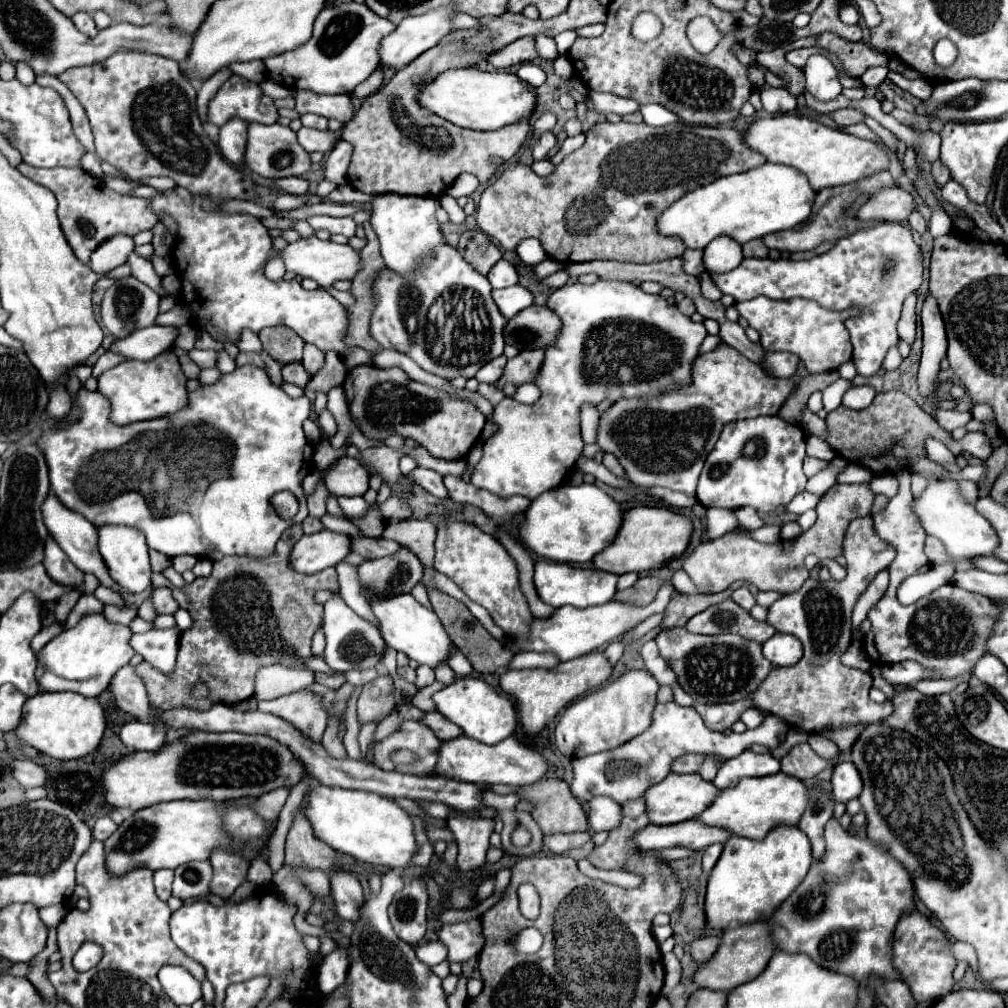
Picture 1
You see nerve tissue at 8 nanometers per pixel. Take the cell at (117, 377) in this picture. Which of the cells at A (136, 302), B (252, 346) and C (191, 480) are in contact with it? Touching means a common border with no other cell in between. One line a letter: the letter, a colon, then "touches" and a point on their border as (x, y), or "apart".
A: apart
B: apart
C: touches (140, 420)

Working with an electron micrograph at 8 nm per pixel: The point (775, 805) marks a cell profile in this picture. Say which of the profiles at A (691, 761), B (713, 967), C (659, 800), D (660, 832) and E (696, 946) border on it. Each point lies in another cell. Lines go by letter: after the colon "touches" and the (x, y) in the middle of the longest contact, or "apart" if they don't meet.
A: apart
B: apart
C: touches (707, 805)
D: touches (712, 826)
E: apart

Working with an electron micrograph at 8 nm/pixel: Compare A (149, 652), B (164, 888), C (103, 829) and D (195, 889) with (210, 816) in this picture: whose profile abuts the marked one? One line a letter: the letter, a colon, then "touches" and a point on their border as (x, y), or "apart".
A: apart
B: touches (164, 868)
C: touches (110, 834)
D: touches (191, 860)

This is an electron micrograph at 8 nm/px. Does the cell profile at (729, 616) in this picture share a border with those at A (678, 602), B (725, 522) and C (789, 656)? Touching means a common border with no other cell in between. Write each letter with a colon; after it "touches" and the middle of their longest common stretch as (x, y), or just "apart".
A: touches (705, 609)
B: apart
C: touches (769, 637)

